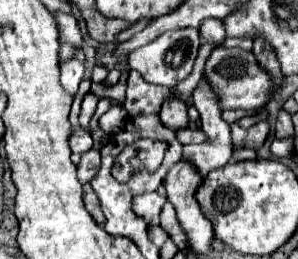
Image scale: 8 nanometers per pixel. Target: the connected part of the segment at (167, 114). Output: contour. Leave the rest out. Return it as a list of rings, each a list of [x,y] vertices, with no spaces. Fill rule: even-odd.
[[[166,100],[166,104],[162,104],[160,110],[160,120],[166,128],[184,128],[188,126],[188,114],[186,114],[186,102],[182,100]]]

